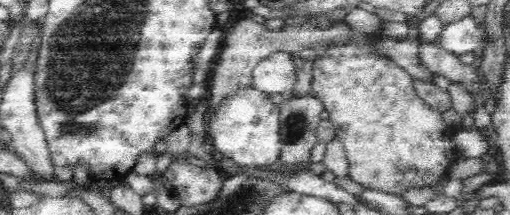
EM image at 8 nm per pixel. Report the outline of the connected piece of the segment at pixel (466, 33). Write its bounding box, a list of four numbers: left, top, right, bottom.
[432,16,484,55]

